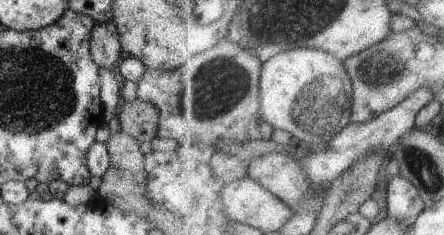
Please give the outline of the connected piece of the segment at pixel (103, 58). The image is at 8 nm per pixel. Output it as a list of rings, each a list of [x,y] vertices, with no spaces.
[[[113,21],[100,24],[95,23],[90,35],[89,51],[91,52],[92,58],[101,69],[110,69],[111,71],[116,70],[118,62],[125,55],[122,52],[122,47],[119,41],[119,32],[117,31],[116,25]]]

